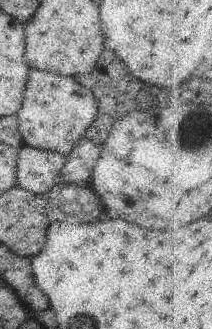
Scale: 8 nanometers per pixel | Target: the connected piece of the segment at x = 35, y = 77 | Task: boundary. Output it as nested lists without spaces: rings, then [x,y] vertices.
[[[29,69],[23,106],[17,116],[24,145],[67,156],[83,138],[97,113],[98,102],[95,95],[87,87],[81,86],[75,77]]]

